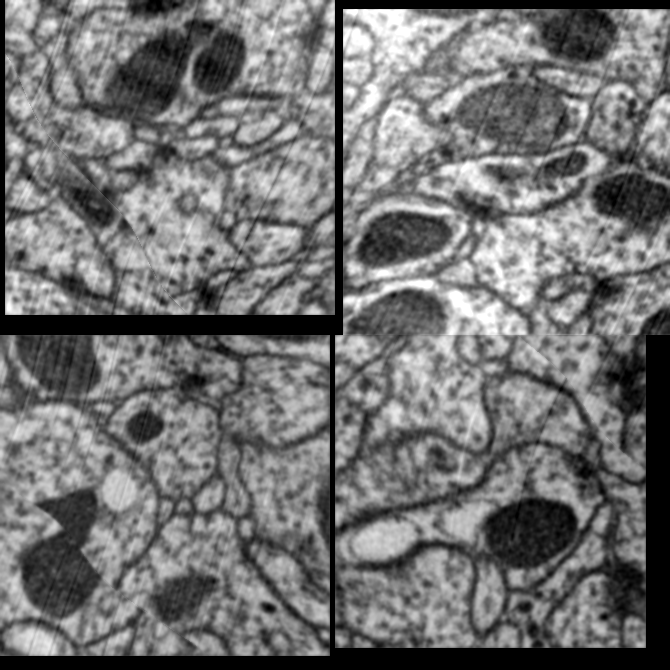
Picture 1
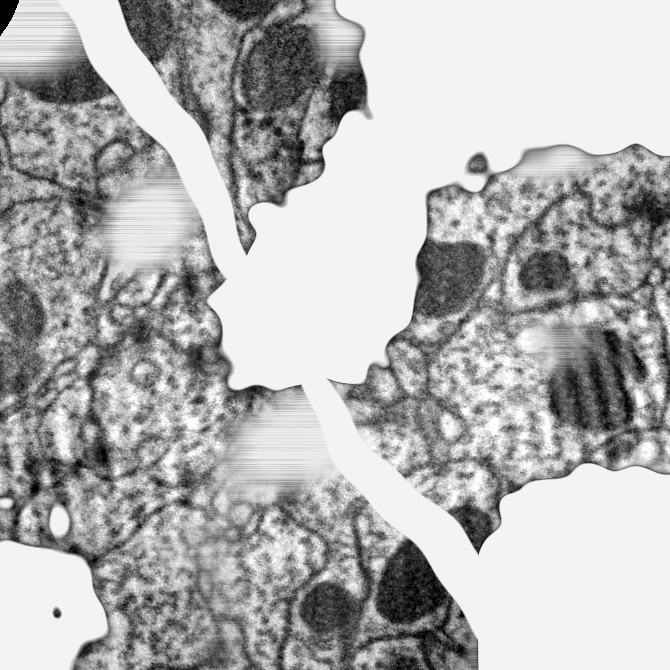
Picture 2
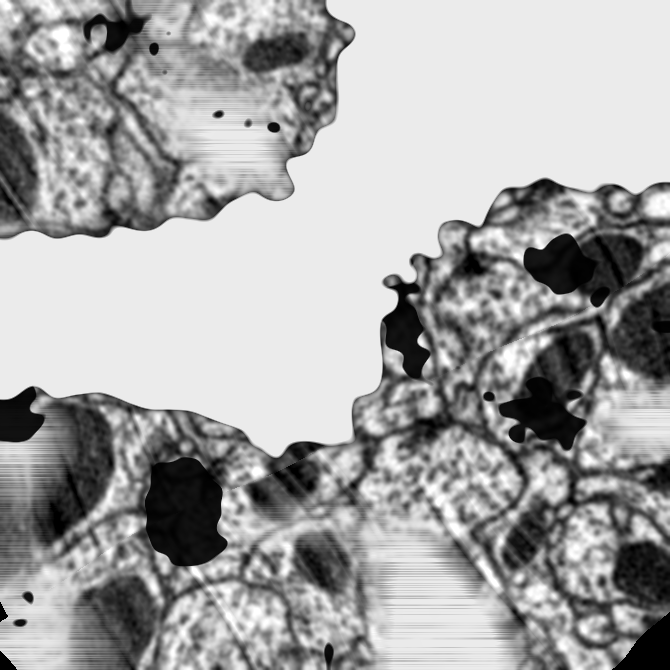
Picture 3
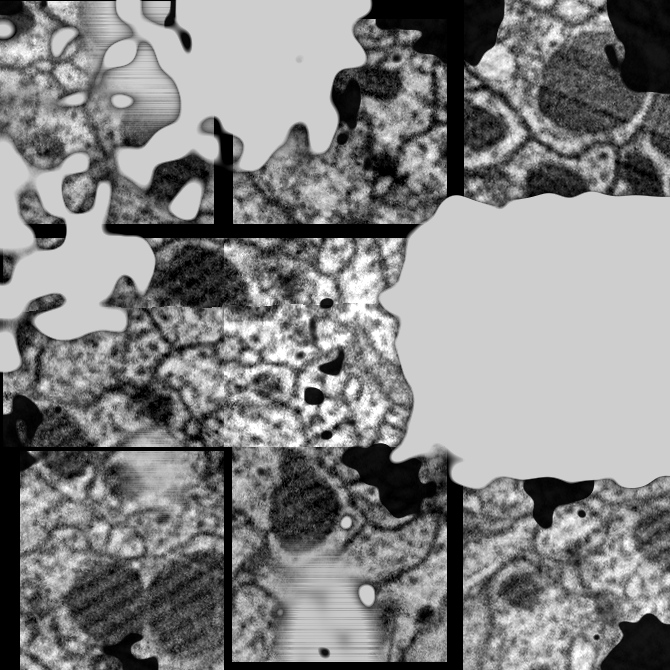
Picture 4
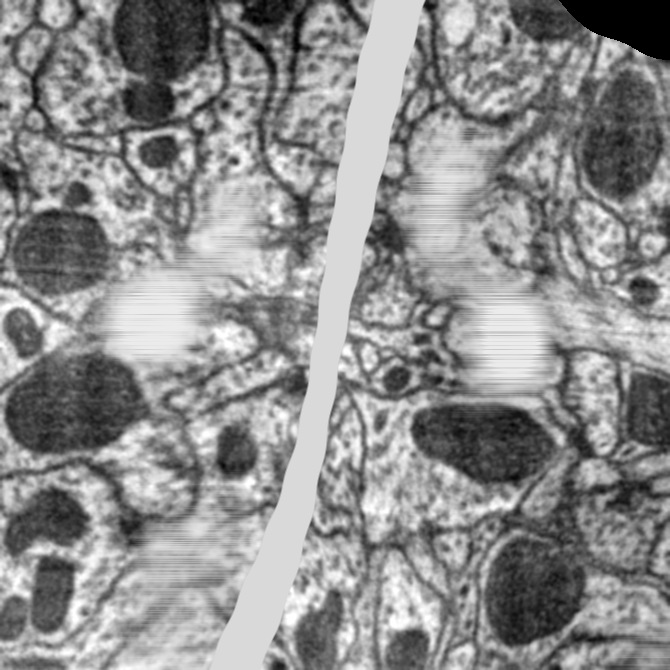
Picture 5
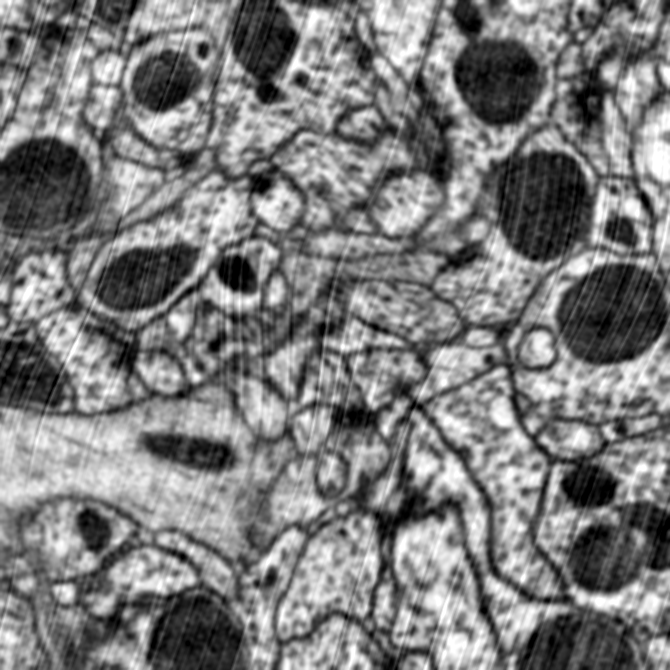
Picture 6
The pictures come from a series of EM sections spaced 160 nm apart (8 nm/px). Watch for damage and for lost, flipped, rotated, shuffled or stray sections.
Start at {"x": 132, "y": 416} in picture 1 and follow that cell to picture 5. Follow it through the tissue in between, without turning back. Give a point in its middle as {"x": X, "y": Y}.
{"x": 83, "y": 403}

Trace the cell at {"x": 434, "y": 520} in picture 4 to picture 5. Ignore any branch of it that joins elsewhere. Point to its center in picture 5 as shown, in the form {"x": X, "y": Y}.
{"x": 593, "y": 392}

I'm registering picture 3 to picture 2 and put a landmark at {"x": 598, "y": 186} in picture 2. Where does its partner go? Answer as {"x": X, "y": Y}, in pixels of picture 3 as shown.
{"x": 241, "y": 606}

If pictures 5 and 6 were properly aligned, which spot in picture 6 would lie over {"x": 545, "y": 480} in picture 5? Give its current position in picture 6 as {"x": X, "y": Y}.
{"x": 83, "y": 280}

